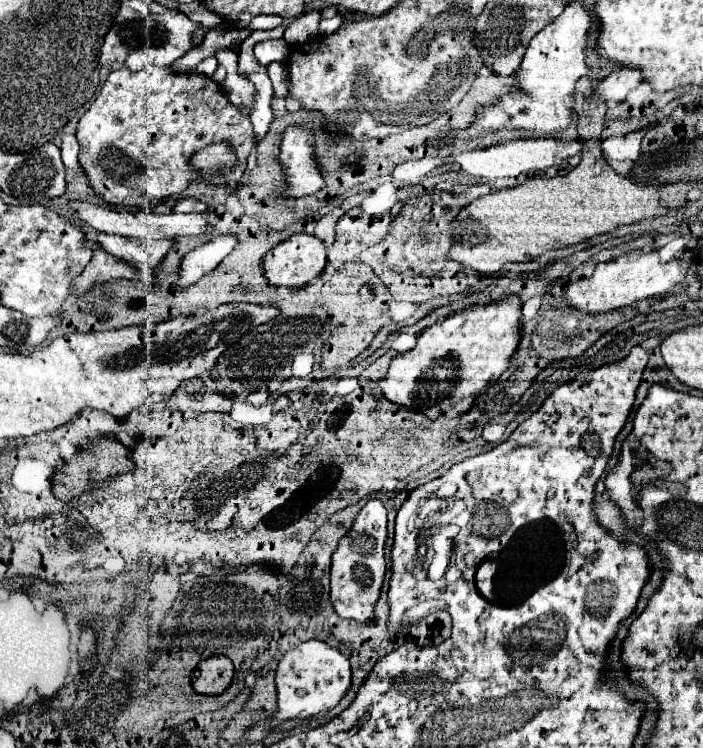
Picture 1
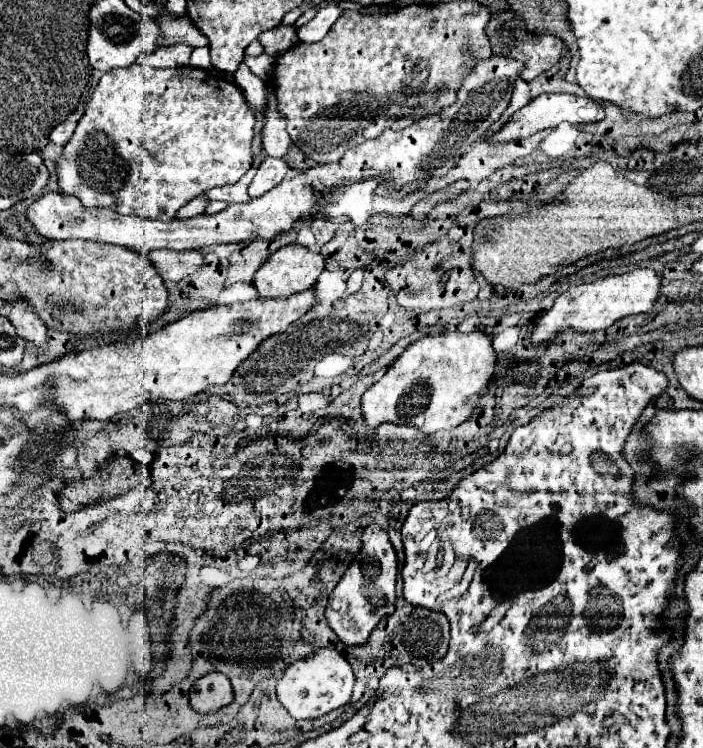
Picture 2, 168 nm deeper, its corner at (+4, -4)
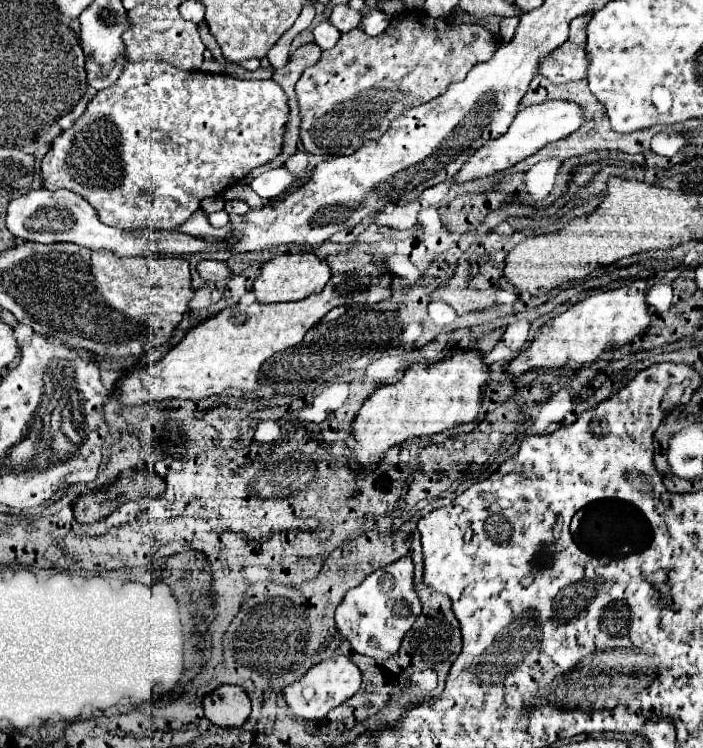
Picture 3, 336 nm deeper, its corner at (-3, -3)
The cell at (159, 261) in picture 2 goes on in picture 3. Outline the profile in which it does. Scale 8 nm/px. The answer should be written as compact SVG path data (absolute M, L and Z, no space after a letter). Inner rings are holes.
M203 260L197 264L197 272L205 282L219 282L223 278L229 278L233 272L225 262L217 260Z

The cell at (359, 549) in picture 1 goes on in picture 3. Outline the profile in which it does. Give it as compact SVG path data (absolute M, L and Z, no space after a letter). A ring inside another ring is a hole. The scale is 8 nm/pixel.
M403 556L387 568L375 570L357 588L347 592L335 610L335 622L337 630L351 642L355 652L375 660L385 660L399 652L403 636L411 630L415 618L421 612L421 600L415 592L413 576L413 560Z

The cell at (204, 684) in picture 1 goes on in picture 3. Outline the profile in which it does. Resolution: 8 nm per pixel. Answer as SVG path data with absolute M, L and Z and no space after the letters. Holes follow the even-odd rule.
M219 686L203 700L205 716L221 728L241 728L251 714L251 700L241 686Z

